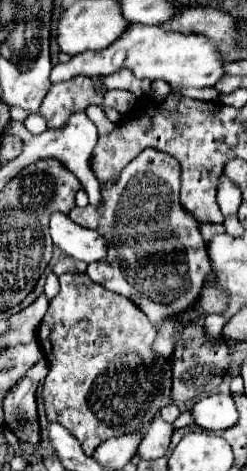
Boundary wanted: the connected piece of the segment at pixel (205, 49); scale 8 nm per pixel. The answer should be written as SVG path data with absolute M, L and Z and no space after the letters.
M129 25L129 29L123 33L119 41L115 41L111 47L103 51L85 51L67 63L59 63L51 69L51 81L67 81L75 75L87 75L87 77L97 77L97 75L111 75L119 69L131 69L139 79L163 79L171 85L171 94L163 101L165 109L172 110L179 103L179 93L175 89L181 87L215 87L217 81L225 75L223 61L219 55L217 45L203 37L203 35L183 35L183 33L173 33L165 31L161 27L149 27L149 25Z

